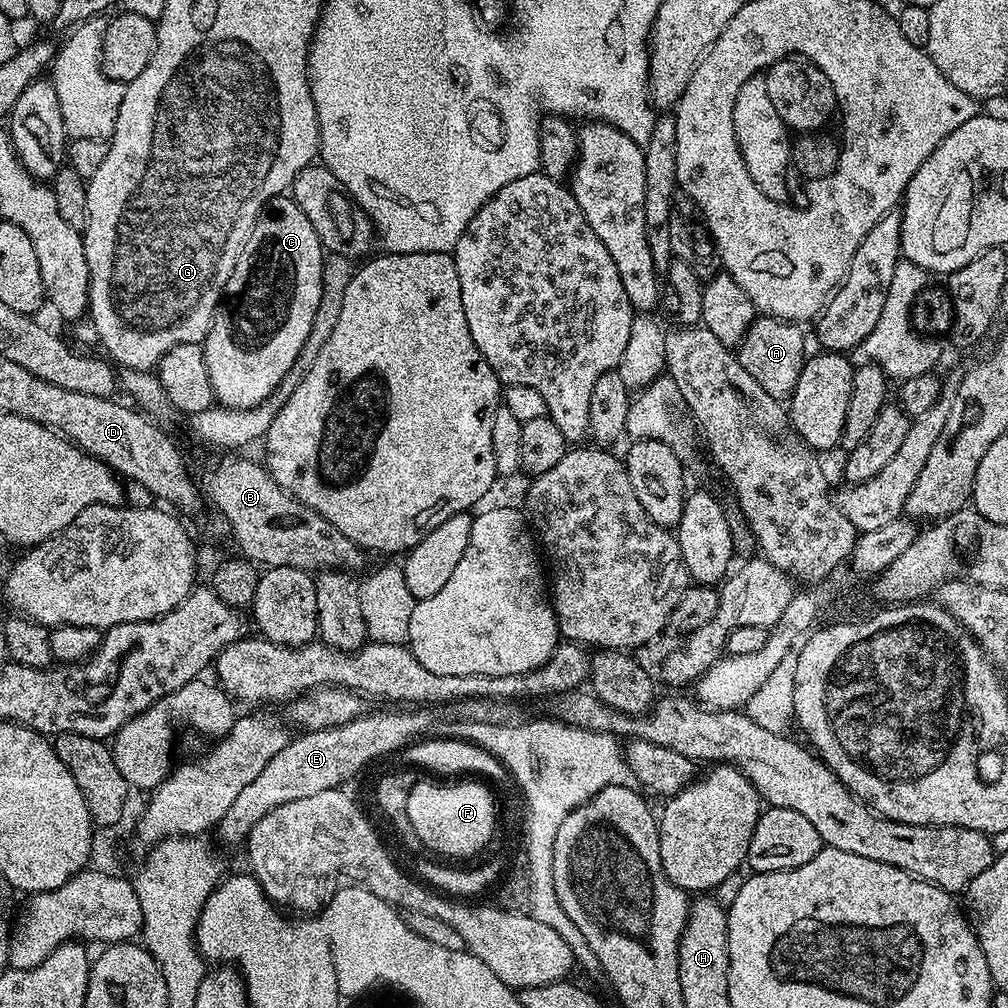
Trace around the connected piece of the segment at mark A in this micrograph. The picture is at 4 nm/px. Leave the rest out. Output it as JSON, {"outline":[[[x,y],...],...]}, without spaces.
{"outline":[[[757,315],[750,326],[746,338],[740,343],[738,355],[742,370],[770,394],[770,398],[781,402],[791,397],[794,386],[798,386],[798,374],[802,374],[806,351],[804,352],[804,332],[799,323],[779,320],[776,316]]]}

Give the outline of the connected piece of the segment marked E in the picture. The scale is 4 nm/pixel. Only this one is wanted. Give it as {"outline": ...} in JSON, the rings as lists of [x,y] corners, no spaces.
{"outline":[[[420,708],[417,710],[404,710],[408,712],[378,712],[371,714],[366,712],[364,715],[359,716],[358,719],[352,719],[342,726],[330,727],[326,730],[304,732],[300,737],[293,737],[282,750],[278,752],[270,760],[269,765],[262,770],[262,773],[254,778],[234,798],[234,803],[226,810],[226,814],[222,816],[216,827],[216,834],[224,844],[238,847],[243,845],[248,839],[249,832],[254,828],[256,822],[270,810],[274,810],[281,804],[298,800],[299,798],[306,798],[323,792],[323,790],[340,788],[346,780],[356,775],[370,760],[374,760],[380,756],[384,756],[390,752],[405,749],[410,743],[413,743],[418,737],[425,735],[434,724],[436,714],[427,708]]]}

